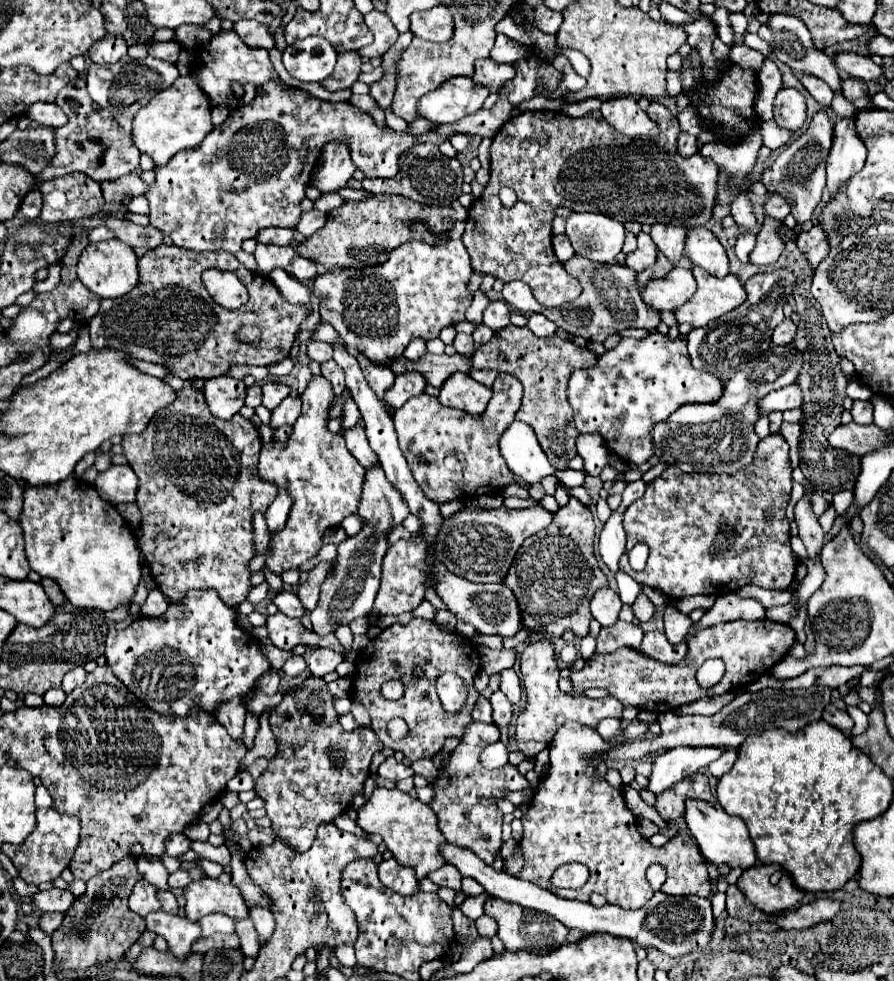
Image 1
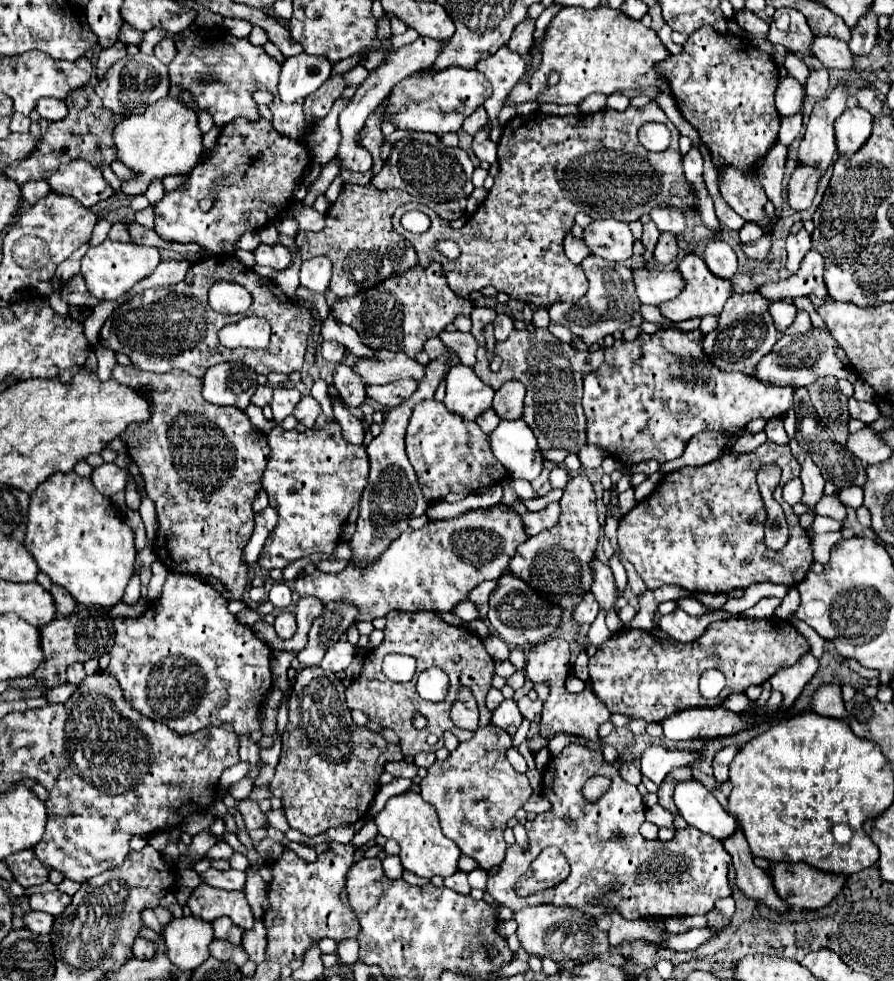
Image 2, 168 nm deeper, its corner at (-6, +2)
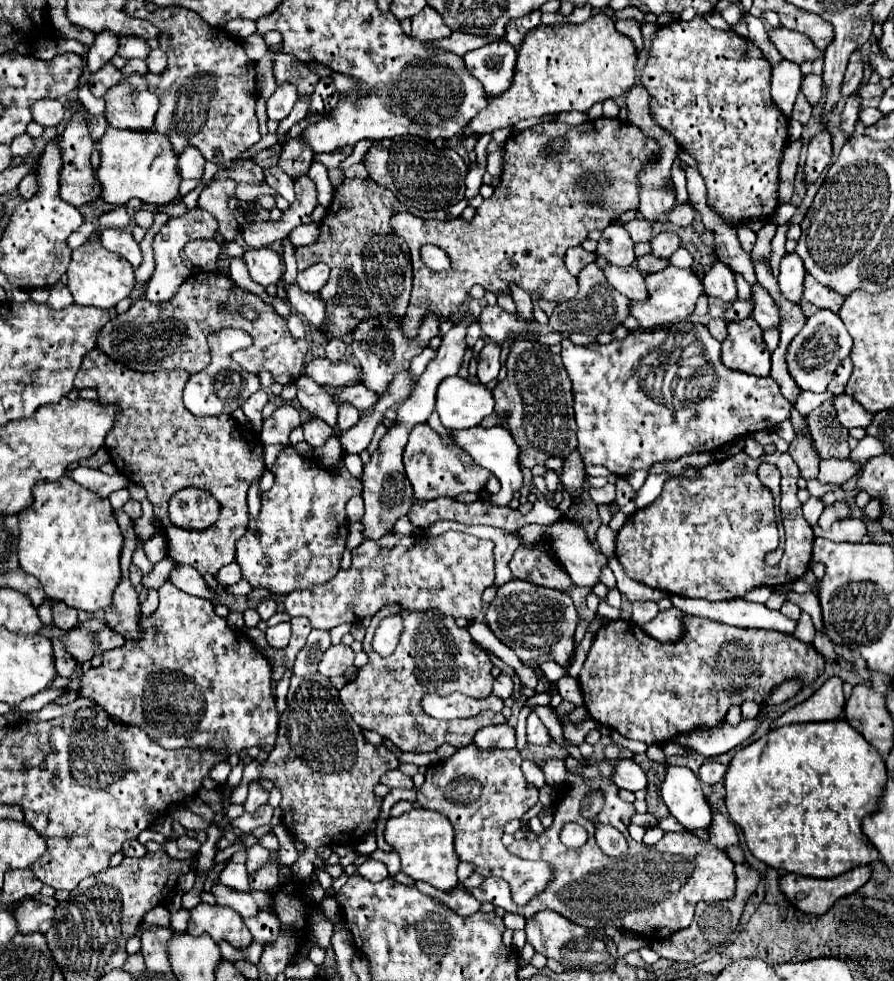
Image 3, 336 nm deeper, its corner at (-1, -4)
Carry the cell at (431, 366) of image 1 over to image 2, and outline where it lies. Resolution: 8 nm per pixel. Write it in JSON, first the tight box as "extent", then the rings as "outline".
{"extent":[352,349,424,385],"outline":[[[388,349],[374,351],[374,357],[360,357],[352,369],[366,385],[386,385],[398,379],[418,381],[424,377],[424,365],[410,359],[406,353],[390,353]]]}

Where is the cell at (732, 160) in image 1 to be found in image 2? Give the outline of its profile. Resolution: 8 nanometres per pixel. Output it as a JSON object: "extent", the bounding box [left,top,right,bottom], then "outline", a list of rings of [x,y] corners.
{"extent":[718,169,768,221],"outline":[[[726,169],[718,175],[720,193],[724,201],[746,221],[764,219],[764,205],[768,201],[758,179],[752,175],[740,175],[736,169]]]}

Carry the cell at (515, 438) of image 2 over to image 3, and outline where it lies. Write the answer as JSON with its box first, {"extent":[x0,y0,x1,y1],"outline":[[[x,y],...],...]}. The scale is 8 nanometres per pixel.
{"extent":[451,427,523,505],"outline":[[[471,427],[471,429],[465,429],[465,431],[451,431],[453,439],[457,441],[457,445],[461,449],[465,449],[473,461],[489,471],[499,471],[499,481],[501,481],[501,491],[499,493],[490,493],[483,491],[479,493],[479,499],[487,505],[509,505],[511,501],[511,493],[519,491],[523,487],[523,473],[521,473],[521,465],[519,465],[519,445],[515,443],[513,435],[509,429],[505,427]]]}

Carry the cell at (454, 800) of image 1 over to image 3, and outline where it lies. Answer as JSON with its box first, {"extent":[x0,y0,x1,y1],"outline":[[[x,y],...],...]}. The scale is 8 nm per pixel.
{"extent":[417,745,555,905],"outline":[[[477,745],[461,747],[453,757],[447,761],[439,761],[437,765],[431,765],[425,773],[425,783],[417,789],[417,803],[425,809],[439,811],[443,813],[455,831],[455,853],[459,855],[461,861],[467,861],[475,867],[475,873],[483,877],[501,877],[505,879],[511,887],[512,899],[517,905],[527,905],[535,895],[545,891],[549,881],[555,875],[555,869],[547,861],[523,861],[507,853],[507,849],[501,843],[503,827],[511,819],[521,819],[521,815],[537,805],[539,791],[535,787],[529,787],[525,783],[525,777],[521,775],[521,755],[517,749],[479,749]]]}

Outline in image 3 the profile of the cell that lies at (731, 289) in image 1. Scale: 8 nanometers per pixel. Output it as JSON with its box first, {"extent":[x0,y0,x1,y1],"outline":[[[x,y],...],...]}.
{"extent":[631,265,705,329],"outline":[[[667,265],[663,271],[651,273],[645,277],[647,281],[647,289],[649,289],[649,299],[645,301],[633,301],[631,303],[631,315],[637,317],[637,321],[641,323],[643,329],[657,329],[657,327],[669,327],[673,323],[685,321],[693,309],[695,309],[695,301],[705,295],[703,291],[703,283],[697,277],[697,273],[691,267],[673,267]]]}

